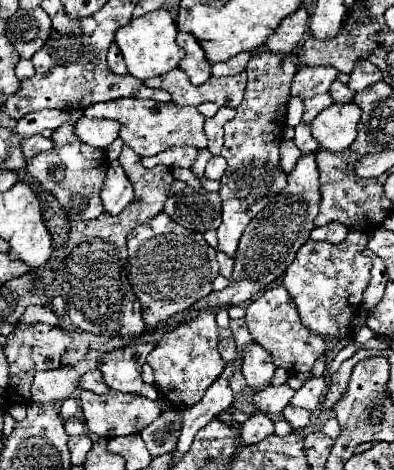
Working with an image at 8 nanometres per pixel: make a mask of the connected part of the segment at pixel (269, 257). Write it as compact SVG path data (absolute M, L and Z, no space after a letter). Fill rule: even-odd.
M303 155L299 159L295 171L289 173L289 183L287 183L285 191L275 197L273 205L267 205L247 225L247 229L245 229L245 233L243 233L243 237L239 241L237 253L235 253L235 267L233 267L233 275L229 279L229 285L223 291L209 293L209 297L203 297L203 301L197 301L187 311L181 311L181 313L169 317L167 321L163 321L163 325L147 329L147 331L155 333L155 331L173 329L179 323L183 323L185 317L191 311L201 311L201 309L211 309L211 307L245 305L247 301L253 301L253 297L261 295L267 289L267 285L273 283L277 277L281 277L285 273L285 269L293 263L295 253L309 239L309 233L315 227L313 221L317 217L319 203L321 203L319 169L317 169L317 163L315 163L315 155Z

